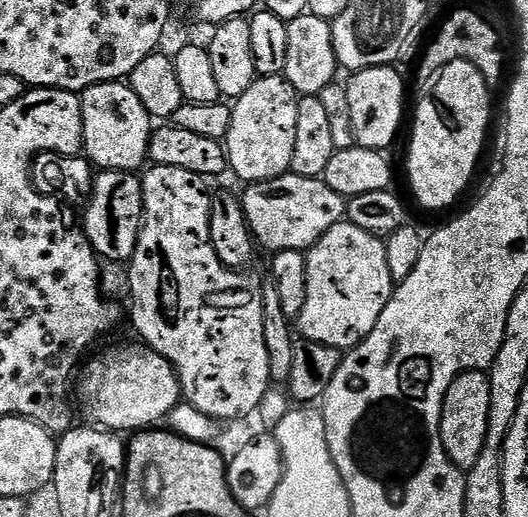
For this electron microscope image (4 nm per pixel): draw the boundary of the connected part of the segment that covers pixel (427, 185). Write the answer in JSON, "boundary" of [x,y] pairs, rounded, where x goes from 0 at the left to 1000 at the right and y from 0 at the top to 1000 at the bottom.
{"boundary":[[[869,120],[864,132],[847,132],[837,135],[837,151],[826,153],[826,164],[816,182],[807,182],[807,197],[782,207],[784,246],[777,251],[777,292],[769,298],[769,344],[777,350],[777,368],[784,373],[784,383],[807,406],[845,406],[875,373],[883,368],[883,358],[898,344],[898,327],[905,321],[905,311],[913,306],[913,280],[920,275],[920,250],[932,244],[930,199],[924,182],[924,170],[917,162],[917,151],[905,139],[905,133],[890,120]]]}

